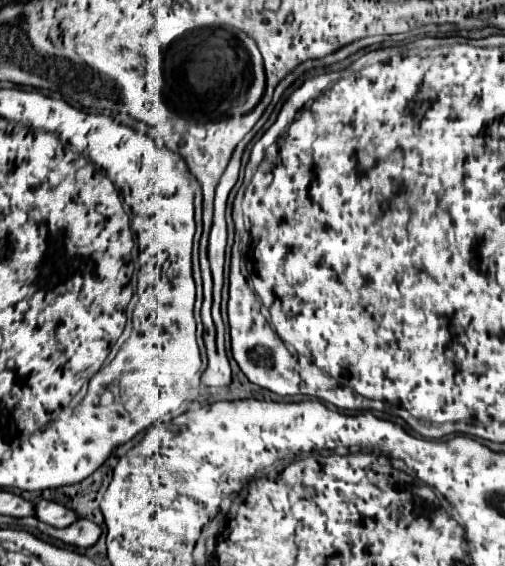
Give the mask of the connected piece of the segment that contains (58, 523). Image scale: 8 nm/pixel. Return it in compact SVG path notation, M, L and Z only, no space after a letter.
M39 501L39 503L37 503L37 519L43 521L43 523L47 523L47 525L65 529L65 527L73 525L75 521L79 521L79 515L77 515L73 509L63 507L63 505L59 505L59 503Z

